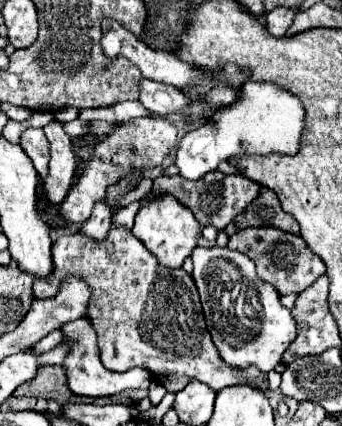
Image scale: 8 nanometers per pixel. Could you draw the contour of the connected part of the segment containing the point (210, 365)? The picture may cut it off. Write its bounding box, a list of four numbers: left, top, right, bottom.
[33,227,267,393]

